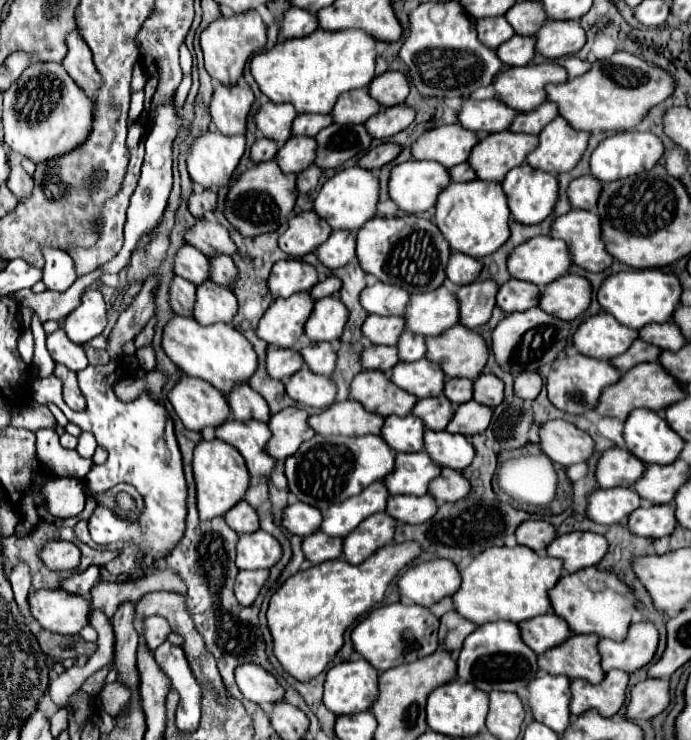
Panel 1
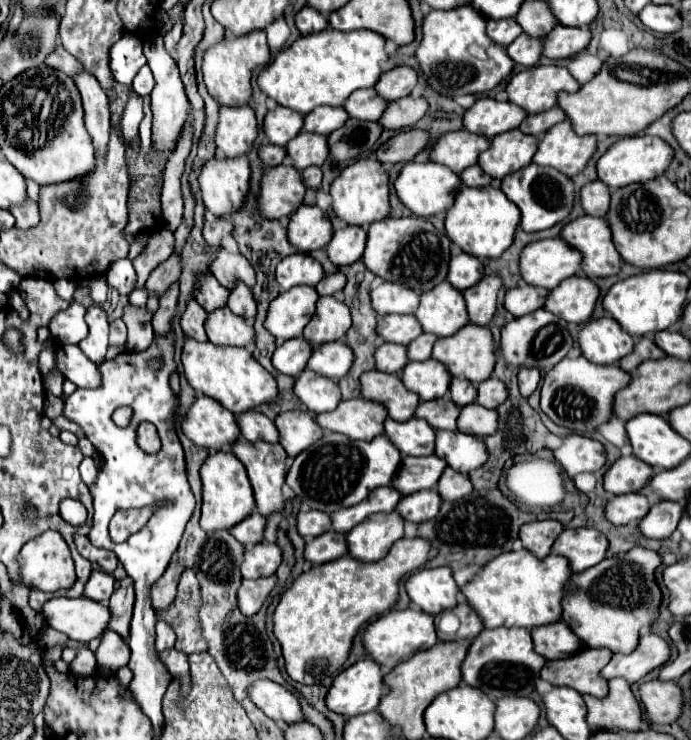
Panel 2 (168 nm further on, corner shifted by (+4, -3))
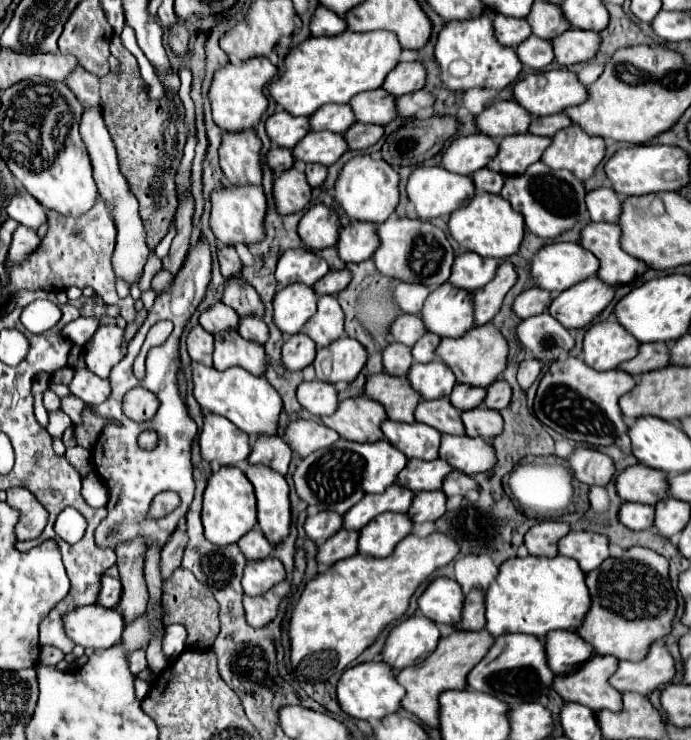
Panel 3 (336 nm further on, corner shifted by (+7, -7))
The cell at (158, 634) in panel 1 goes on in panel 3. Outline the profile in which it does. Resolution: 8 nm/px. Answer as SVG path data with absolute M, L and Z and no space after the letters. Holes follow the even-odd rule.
M172 624L166 628L164 632L164 640L162 640L162 652L164 656L178 656L186 646L186 630L182 624Z

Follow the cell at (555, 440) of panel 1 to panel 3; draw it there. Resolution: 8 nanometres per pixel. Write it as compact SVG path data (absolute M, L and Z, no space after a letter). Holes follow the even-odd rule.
M580 446L566 458L566 462L568 462L574 478L584 484L606 486L610 482L610 478L614 476L612 460L596 448Z

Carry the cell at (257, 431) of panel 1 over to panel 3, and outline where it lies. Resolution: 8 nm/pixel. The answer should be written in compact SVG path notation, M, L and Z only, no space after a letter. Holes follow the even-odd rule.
M246 464L244 474L256 492L260 530L272 544L282 542L290 532L290 488L284 476L264 464Z

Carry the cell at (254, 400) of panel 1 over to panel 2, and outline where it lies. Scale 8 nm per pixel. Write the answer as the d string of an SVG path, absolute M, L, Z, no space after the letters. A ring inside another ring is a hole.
M251 410L251 412L237 416L237 422L239 422L241 434L249 442L257 442L257 440L271 442L271 444L279 442L279 430L277 430L275 422L271 422L267 416L263 416L257 410Z

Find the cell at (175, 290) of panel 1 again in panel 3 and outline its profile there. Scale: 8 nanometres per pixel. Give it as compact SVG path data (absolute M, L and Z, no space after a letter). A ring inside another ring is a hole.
M200 324L194 326L188 334L188 354L190 354L190 358L210 366L212 364L212 348L214 348L214 336L210 336Z

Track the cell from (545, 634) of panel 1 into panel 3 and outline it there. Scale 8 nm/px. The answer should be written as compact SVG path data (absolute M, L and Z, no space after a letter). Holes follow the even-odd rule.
M554 630L546 634L548 666L554 674L578 670L580 664L594 656L594 648L582 640L574 630Z

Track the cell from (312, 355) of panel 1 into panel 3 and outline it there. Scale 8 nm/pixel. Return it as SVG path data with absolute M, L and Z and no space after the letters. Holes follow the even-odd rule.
M348 336L338 338L326 350L328 350L328 358L332 362L332 372L330 372L330 376L324 376L324 380L330 384L352 382L368 358L364 346L358 340L348 338Z

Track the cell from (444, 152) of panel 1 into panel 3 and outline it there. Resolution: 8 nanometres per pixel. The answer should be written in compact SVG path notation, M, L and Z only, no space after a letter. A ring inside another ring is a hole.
M486 134L458 136L442 154L442 166L450 172L470 176L484 168L498 152L496 140Z

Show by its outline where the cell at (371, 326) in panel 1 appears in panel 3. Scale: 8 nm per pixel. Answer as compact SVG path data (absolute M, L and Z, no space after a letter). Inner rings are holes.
M402 314L394 320L394 324L390 326L390 338L394 342L406 344L406 346L414 346L416 340L426 332L420 316L414 314Z

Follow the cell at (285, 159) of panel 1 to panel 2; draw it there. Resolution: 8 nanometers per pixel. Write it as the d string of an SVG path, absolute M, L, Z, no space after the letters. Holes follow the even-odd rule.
M299 132L297 138L293 138L285 148L297 170L305 170L309 166L321 166L329 158L327 136L323 134Z

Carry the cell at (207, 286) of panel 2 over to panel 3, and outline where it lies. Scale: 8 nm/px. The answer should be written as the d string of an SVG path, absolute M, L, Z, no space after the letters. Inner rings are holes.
M216 302L212 304L208 310L204 310L200 314L200 324L204 330L208 330L210 334L218 334L222 330L236 330L238 326L238 314L230 308L226 308L226 304Z

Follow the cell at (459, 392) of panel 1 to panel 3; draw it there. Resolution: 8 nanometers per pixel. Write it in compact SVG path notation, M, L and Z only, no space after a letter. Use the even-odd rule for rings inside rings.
M456 384L454 390L452 390L452 394L450 394L450 402L458 410L472 410L472 408L478 408L482 404L484 396L486 396L484 388Z

